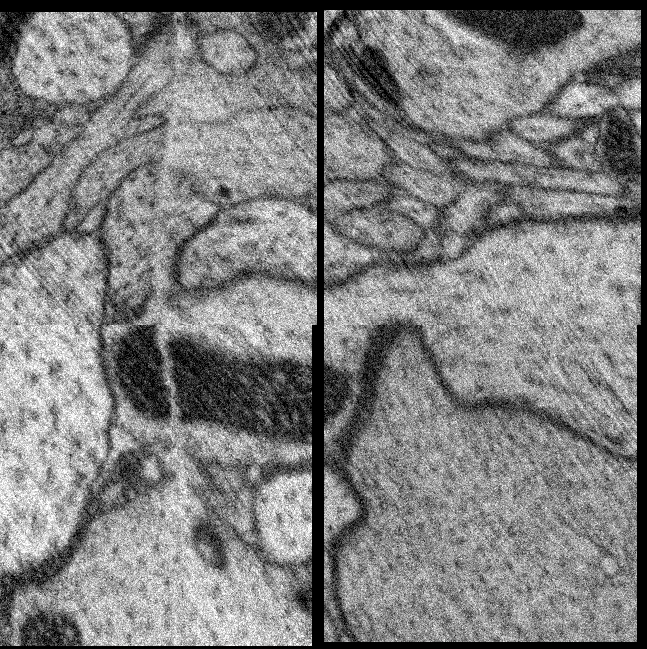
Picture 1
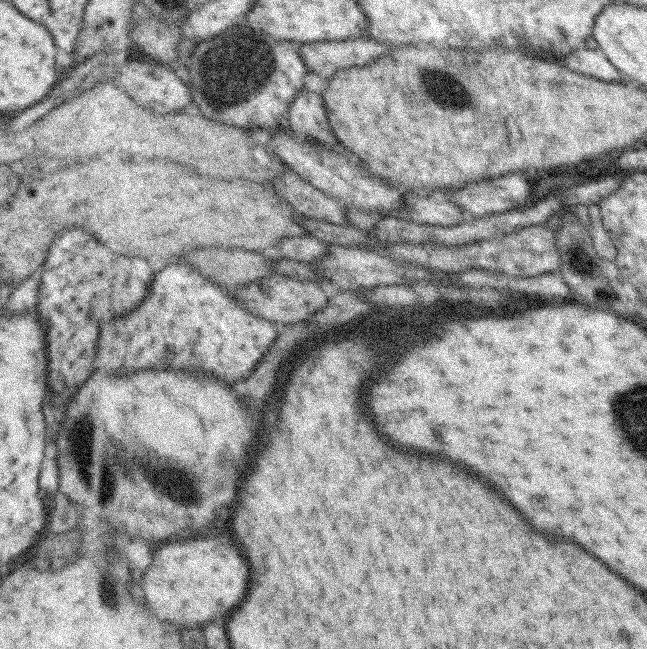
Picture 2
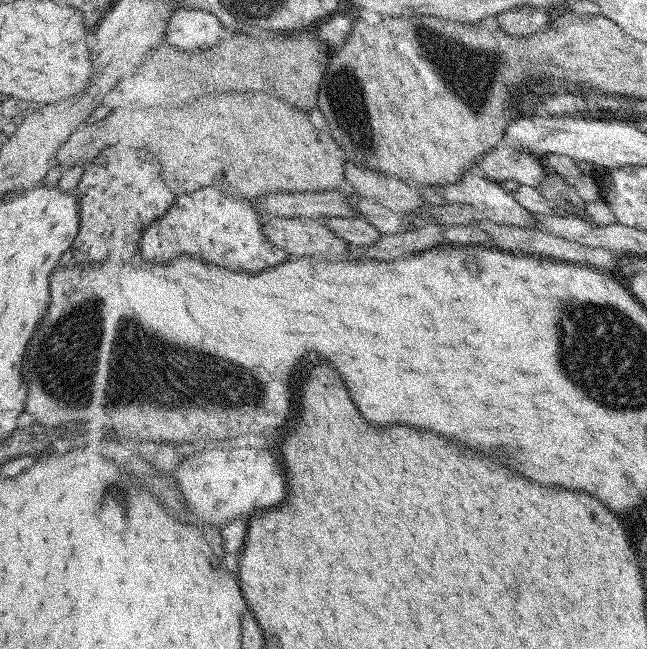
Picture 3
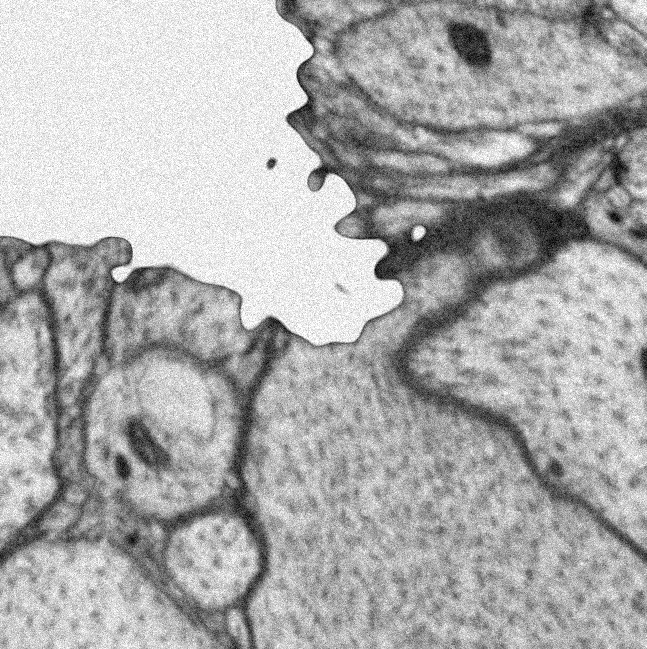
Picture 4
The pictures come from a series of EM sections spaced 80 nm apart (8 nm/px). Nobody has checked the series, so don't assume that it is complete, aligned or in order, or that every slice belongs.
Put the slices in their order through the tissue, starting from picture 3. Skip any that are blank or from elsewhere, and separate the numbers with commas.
3, 1, 2, 4

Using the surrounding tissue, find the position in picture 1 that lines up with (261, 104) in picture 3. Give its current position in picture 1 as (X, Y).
(302, 110)

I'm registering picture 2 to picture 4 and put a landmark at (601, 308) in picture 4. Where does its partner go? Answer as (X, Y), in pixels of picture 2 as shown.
(586, 364)

